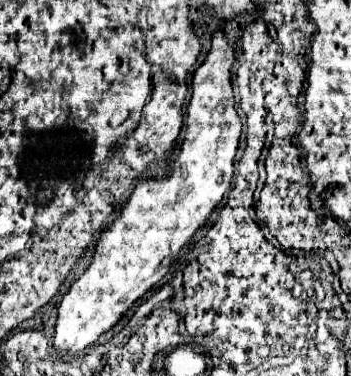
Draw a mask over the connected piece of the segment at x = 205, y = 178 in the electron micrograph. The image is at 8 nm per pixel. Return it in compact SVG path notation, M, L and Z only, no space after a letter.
M215 32L205 62L193 72L193 80L191 80L193 94L187 106L187 128L181 150L171 160L171 174L165 180L145 180L135 186L133 194L123 204L119 218L115 218L101 232L91 264L87 266L83 276L71 284L69 292L63 296L59 304L53 344L61 352L79 354L87 346L95 344L103 332L111 330L123 318L129 306L141 296L145 296L165 276L169 264L177 258L179 250L193 238L197 228L207 222L213 208L223 200L225 192L229 190L233 178L233 158L237 154L237 144L241 136L241 120L235 110L235 98L231 88L231 68L235 60L237 58L227 36L223 32Z

